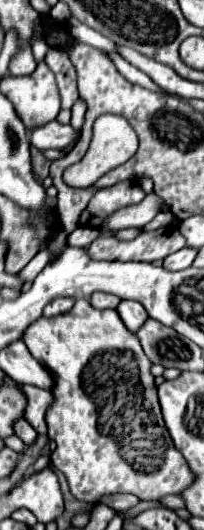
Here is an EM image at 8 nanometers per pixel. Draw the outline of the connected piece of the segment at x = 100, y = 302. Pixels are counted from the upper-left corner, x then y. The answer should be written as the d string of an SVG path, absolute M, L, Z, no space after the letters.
M94 293L90 297L90 303L98 309L116 309L120 301L122 301L120 297L114 297L114 295L108 295L108 293Z

